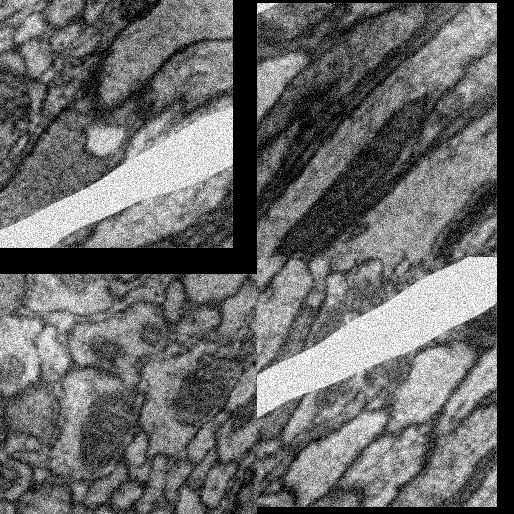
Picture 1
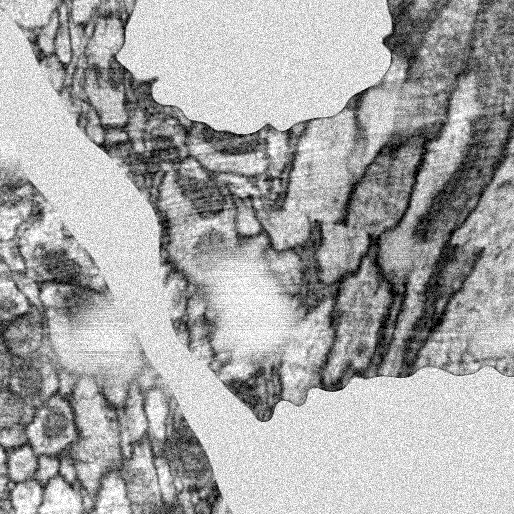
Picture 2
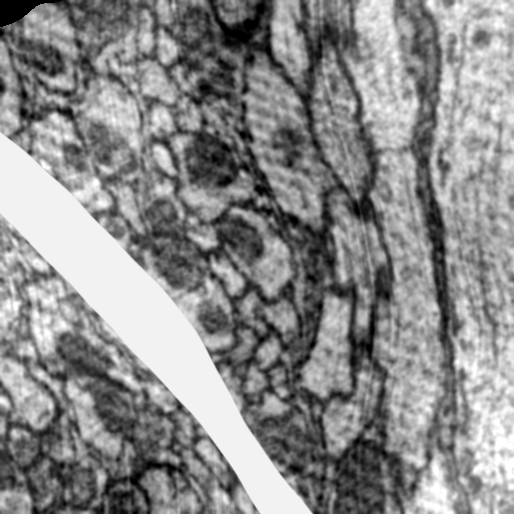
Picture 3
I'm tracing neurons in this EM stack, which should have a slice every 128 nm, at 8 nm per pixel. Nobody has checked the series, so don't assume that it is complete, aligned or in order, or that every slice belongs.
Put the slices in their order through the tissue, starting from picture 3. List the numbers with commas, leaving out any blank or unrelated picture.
3, 2, 1

